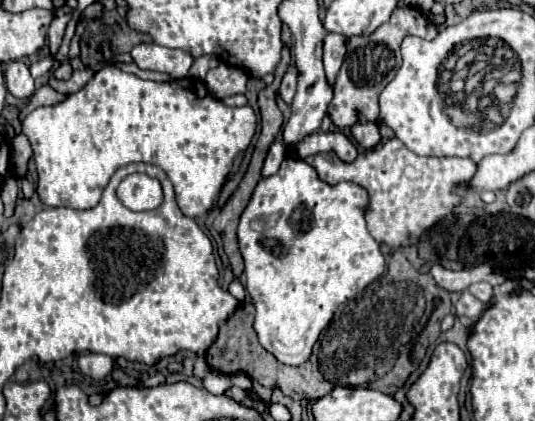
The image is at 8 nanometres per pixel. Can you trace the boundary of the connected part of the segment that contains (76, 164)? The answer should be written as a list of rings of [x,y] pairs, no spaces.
[[[107,65],[95,73],[95,77],[75,95],[69,95],[55,107],[39,107],[31,111],[23,121],[23,133],[27,135],[39,173],[37,195],[47,207],[71,207],[91,209],[99,203],[103,189],[111,175],[129,163],[153,163],[159,165],[175,187],[179,209],[187,217],[199,217],[207,213],[231,171],[233,159],[239,151],[247,149],[255,135],[257,119],[249,105],[225,107],[213,99],[203,81],[175,79],[169,83],[143,81],[133,73],[125,73],[115,65]]]

